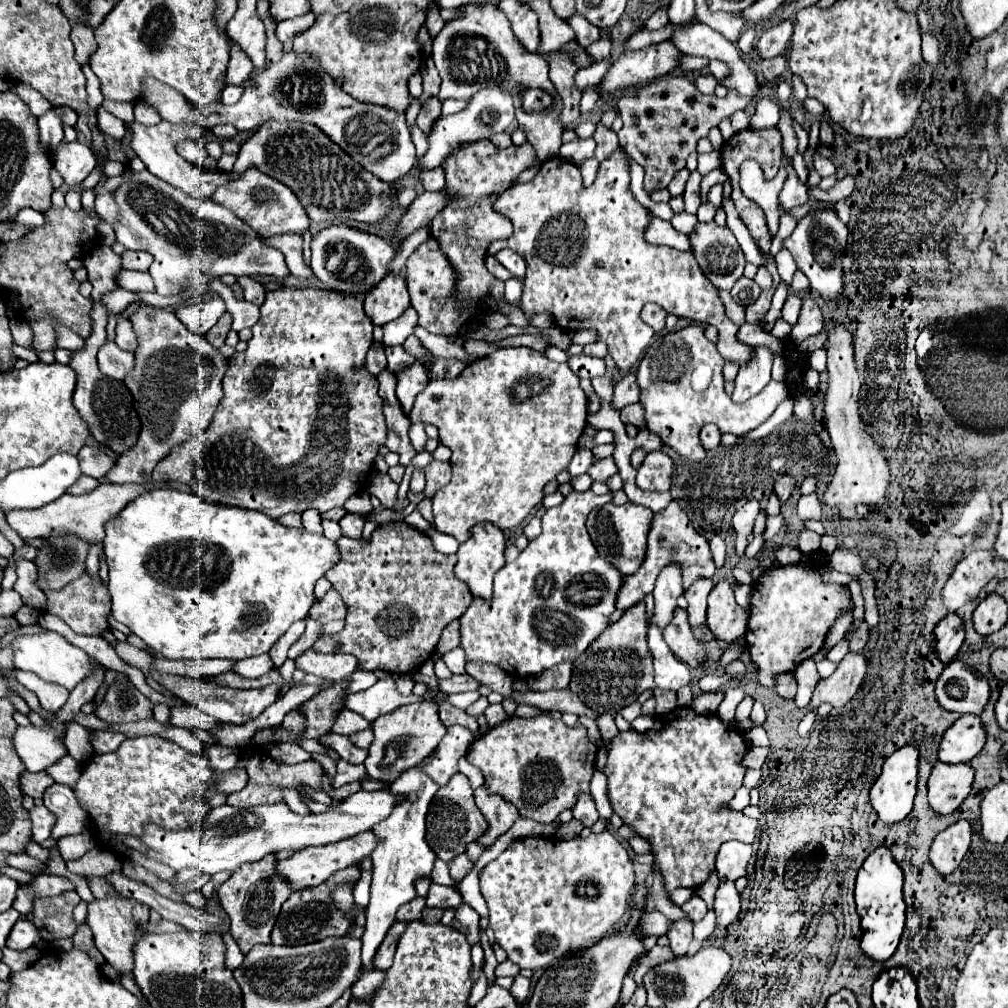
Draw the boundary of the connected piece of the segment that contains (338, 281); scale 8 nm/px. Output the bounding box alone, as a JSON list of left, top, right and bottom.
[312,225,394,295]

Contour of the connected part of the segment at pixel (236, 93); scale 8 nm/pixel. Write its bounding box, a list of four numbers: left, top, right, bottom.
[222,85,244,105]

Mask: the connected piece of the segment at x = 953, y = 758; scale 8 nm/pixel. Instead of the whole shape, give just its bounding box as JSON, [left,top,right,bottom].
[938,715,986,763]

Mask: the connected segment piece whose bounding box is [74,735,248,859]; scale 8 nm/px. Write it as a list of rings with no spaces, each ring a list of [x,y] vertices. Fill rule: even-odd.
[[[150,735],[126,739],[116,751],[106,755],[94,753],[82,765],[82,775],[74,785],[74,795],[78,805],[90,817],[92,835],[98,847],[110,847],[118,859],[128,859],[128,847],[118,839],[120,835],[140,837],[144,835],[146,823],[154,823],[168,831],[200,827],[200,823],[204,823],[204,815],[212,809],[204,791],[218,787],[220,793],[230,795],[244,789],[246,783],[248,775],[242,759],[232,771],[216,775],[204,753],[188,753],[172,741]],[[194,793],[198,793],[198,797],[194,797]]]

